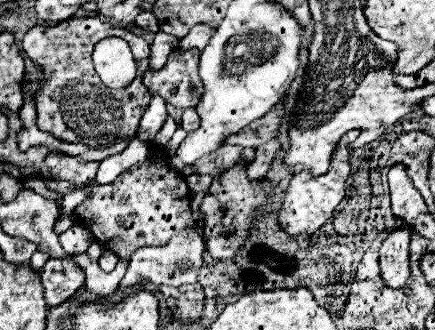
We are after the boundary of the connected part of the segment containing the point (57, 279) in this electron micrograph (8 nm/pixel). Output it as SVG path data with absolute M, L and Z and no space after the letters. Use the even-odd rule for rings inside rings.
M48 259L40 269L48 307L72 297L84 285L84 273L70 259Z

